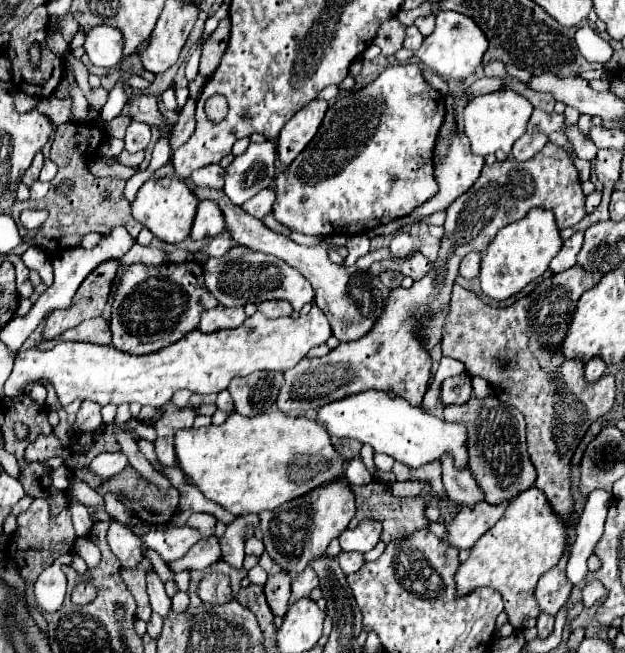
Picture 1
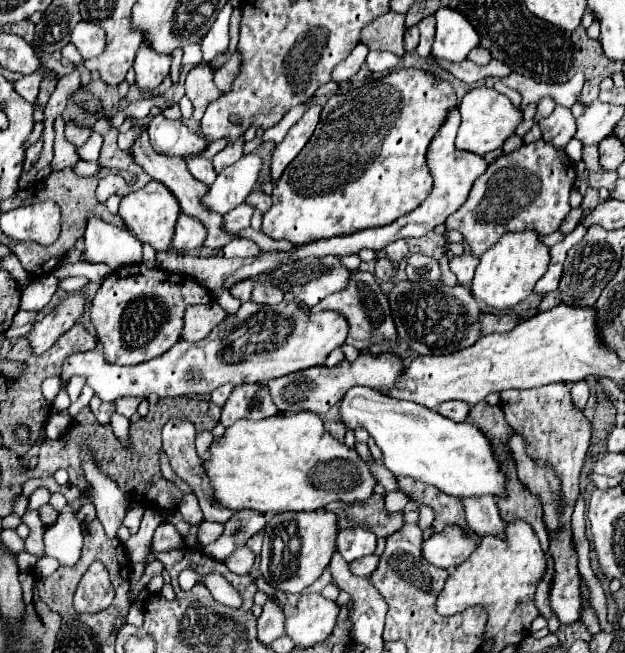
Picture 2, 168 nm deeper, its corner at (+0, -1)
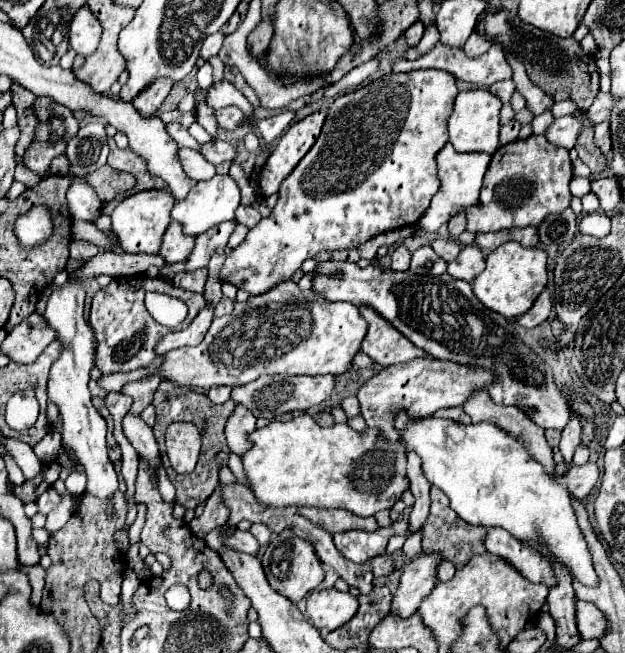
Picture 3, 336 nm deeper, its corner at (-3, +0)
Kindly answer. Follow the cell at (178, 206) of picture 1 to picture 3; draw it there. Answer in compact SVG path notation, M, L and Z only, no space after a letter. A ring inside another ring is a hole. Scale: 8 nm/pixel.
M142 191L136 195L126 197L124 201L118 203L118 207L112 211L112 227L110 231L116 235L118 245L126 253L158 253L160 249L160 239L168 227L170 211L174 207L174 197L168 191Z

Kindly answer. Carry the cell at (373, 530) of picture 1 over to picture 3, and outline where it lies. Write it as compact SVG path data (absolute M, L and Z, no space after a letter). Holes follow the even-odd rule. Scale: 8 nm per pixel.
M396 521L390 527L376 529L372 533L368 531L344 531L344 533L334 533L334 545L336 549L350 561L354 563L366 563L378 555L384 553L386 543L392 535L401 535L405 538L412 535L406 521Z

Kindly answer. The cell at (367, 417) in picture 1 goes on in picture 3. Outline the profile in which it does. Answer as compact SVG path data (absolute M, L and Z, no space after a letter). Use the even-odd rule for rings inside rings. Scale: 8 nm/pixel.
M400 413L396 427L402 431L406 451L420 455L426 479L448 495L450 507L460 519L482 527L502 527L518 541L540 551L540 555L560 563L572 579L586 587L598 587L600 579L592 567L590 549L572 509L572 499L582 501L594 489L598 479L594 461L582 467L570 465L564 475L550 477L514 435L486 421L460 425L428 417L410 423L408 415Z

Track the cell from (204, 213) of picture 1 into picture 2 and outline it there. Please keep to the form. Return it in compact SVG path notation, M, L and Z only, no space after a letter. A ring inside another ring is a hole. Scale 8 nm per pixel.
M181 214L177 220L177 228L175 228L175 238L173 238L173 248L177 250L195 250L201 248L203 242L207 238L207 228L203 226L201 220L197 220L195 216L189 214Z

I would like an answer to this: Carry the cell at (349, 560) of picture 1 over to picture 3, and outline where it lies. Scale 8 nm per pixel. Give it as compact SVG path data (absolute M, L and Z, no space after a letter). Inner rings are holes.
M378 555L376 559L372 559L372 573L374 577L386 577L390 573L394 573L396 563L392 559L388 559L386 555Z

